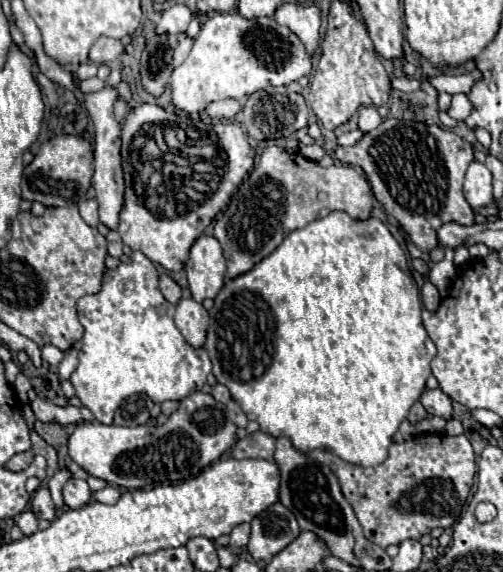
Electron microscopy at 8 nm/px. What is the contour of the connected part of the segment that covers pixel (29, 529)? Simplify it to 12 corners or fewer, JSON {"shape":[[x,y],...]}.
{"shape":[[23,511],[17,525],[23,535],[37,531],[37,517]]}

